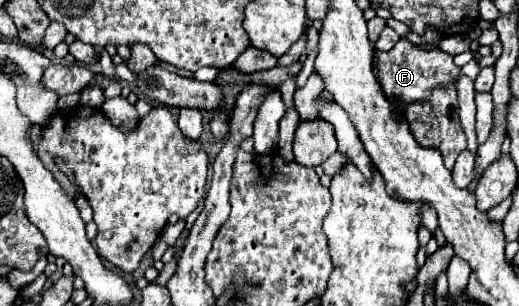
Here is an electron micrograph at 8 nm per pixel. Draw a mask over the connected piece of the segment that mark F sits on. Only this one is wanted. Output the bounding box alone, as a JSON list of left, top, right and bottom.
[375,38,461,112]

